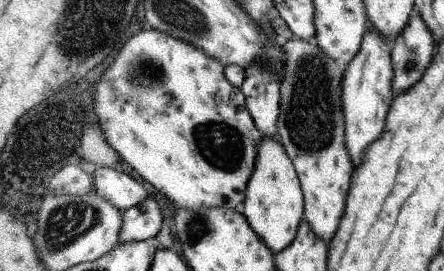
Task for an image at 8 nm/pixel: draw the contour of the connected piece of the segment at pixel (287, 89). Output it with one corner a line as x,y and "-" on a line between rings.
293,37
282,44
286,63
282,67
282,113
278,139
292,159
304,195
304,219
321,239
331,239
345,211
353,162
346,148
342,112
342,83
348,63
335,61
315,38

